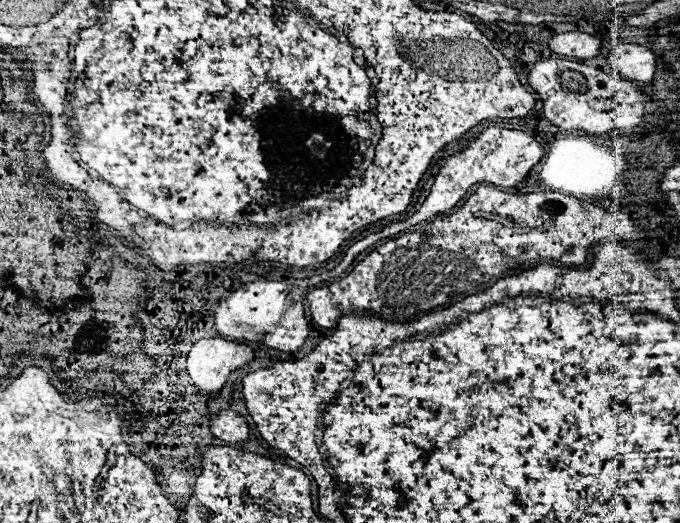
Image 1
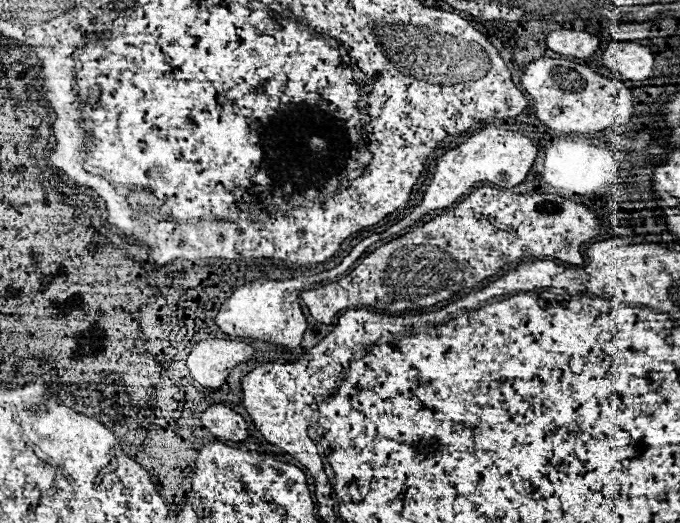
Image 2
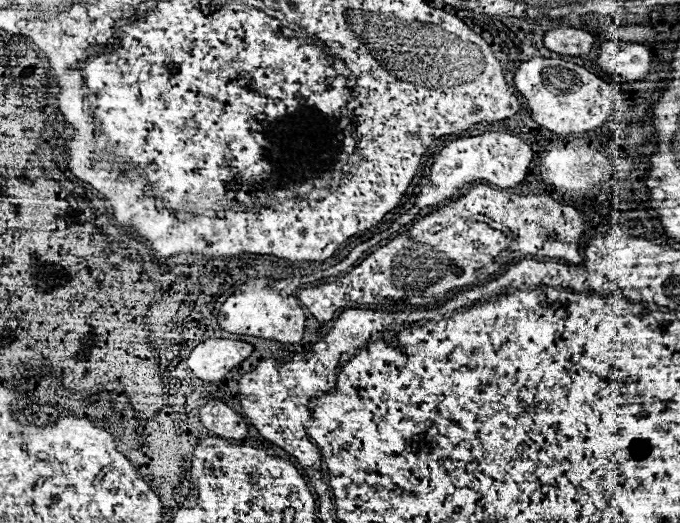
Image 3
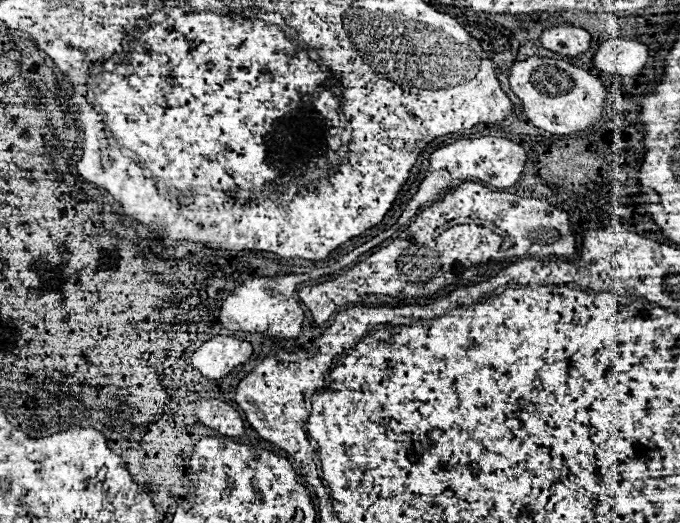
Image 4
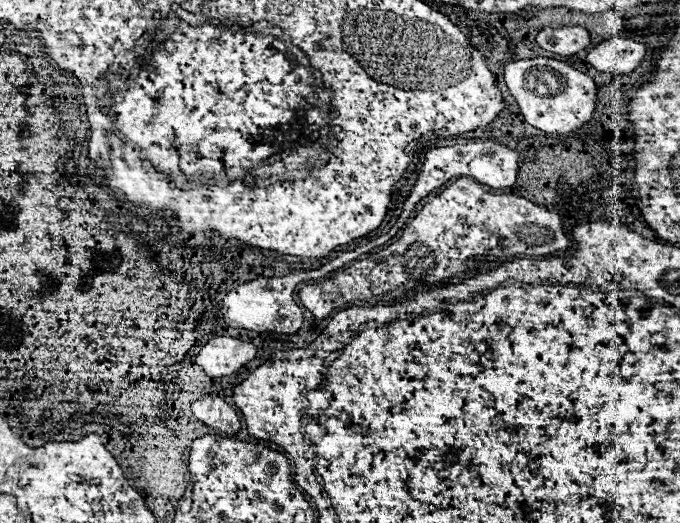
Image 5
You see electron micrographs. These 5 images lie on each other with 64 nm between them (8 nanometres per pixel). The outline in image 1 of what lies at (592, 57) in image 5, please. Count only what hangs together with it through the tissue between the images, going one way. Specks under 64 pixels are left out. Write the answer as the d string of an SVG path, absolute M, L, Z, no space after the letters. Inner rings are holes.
M616 44L608 54L608 62L626 78L636 82L650 82L656 70L656 56L652 50L638 44Z

